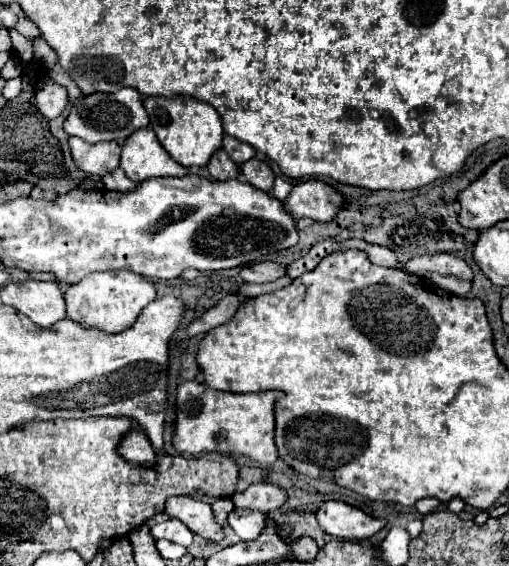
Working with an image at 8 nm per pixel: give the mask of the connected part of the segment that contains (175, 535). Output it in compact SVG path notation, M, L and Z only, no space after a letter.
M168 519L164 523L154 525L152 535L154 535L154 539L166 539L166 541L186 545L186 547L192 545L192 541L194 541L194 533L178 519Z

